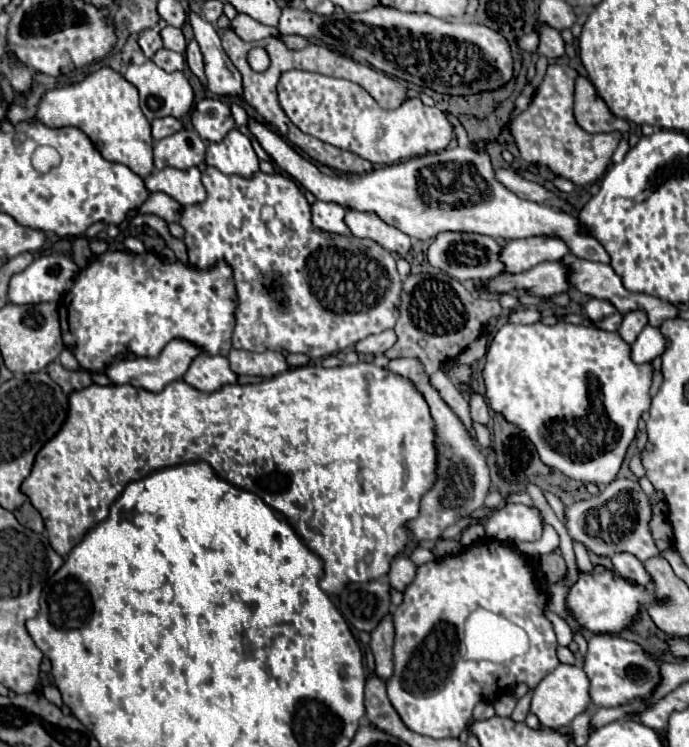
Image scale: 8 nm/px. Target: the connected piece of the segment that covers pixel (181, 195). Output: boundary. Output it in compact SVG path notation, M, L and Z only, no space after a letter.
M163 168L149 174L149 180L145 178L145 186L149 188L149 192L169 194L181 206L205 200L205 188L201 184L199 168L189 168L189 170Z

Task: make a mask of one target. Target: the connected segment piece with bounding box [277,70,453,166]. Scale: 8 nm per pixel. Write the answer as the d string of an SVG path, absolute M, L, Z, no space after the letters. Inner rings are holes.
M289 70L279 78L277 94L283 112L301 132L337 148L351 150L375 166L439 152L447 148L453 138L453 128L439 108L429 108L419 98L411 98L411 104L403 104L397 110L383 110L365 88L349 80ZM379 126L385 128L383 138L377 138Z

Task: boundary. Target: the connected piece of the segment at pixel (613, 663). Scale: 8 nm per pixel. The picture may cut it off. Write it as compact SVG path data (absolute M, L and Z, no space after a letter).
M593 634L583 670L589 678L589 694L595 706L619 706L633 698L647 698L659 682L659 668L655 662L645 658L643 648L635 642L623 640L617 634Z

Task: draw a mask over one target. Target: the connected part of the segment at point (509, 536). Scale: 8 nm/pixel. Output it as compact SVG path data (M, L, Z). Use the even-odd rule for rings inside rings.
M507 504L491 514L485 524L485 532L497 542L519 544L539 540L541 526L543 518L537 508L529 508L523 504Z

